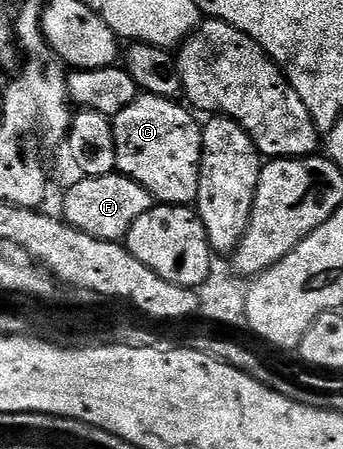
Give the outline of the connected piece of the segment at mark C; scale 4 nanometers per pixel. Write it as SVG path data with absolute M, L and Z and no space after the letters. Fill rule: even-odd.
M141 94L131 106L112 117L116 171L142 184L154 201L189 206L196 201L199 188L202 125L199 120L197 124L198 117L184 103L177 103L181 102Z

